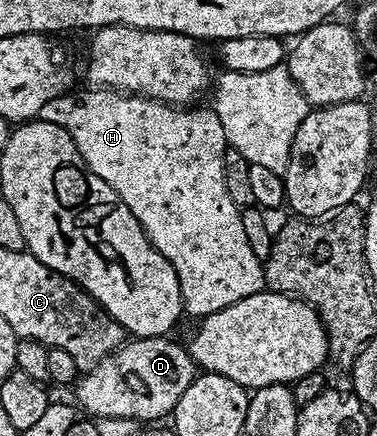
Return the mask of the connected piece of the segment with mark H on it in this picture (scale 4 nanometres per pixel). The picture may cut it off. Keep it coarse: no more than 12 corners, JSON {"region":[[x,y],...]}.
{"region":[[227,70],[214,110],[113,88],[53,98],[86,167],[172,264],[183,307],[264,290],[229,143],[285,175],[307,100]]}

